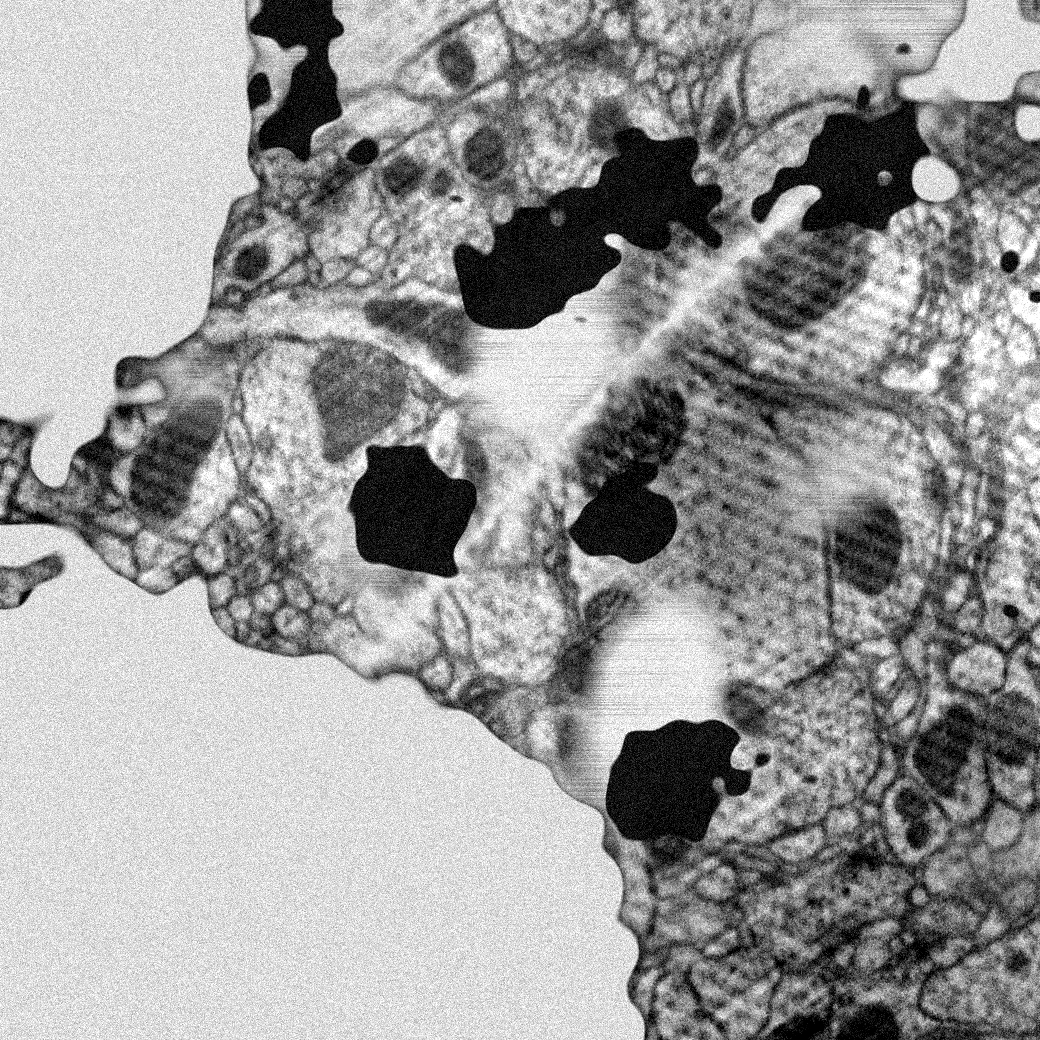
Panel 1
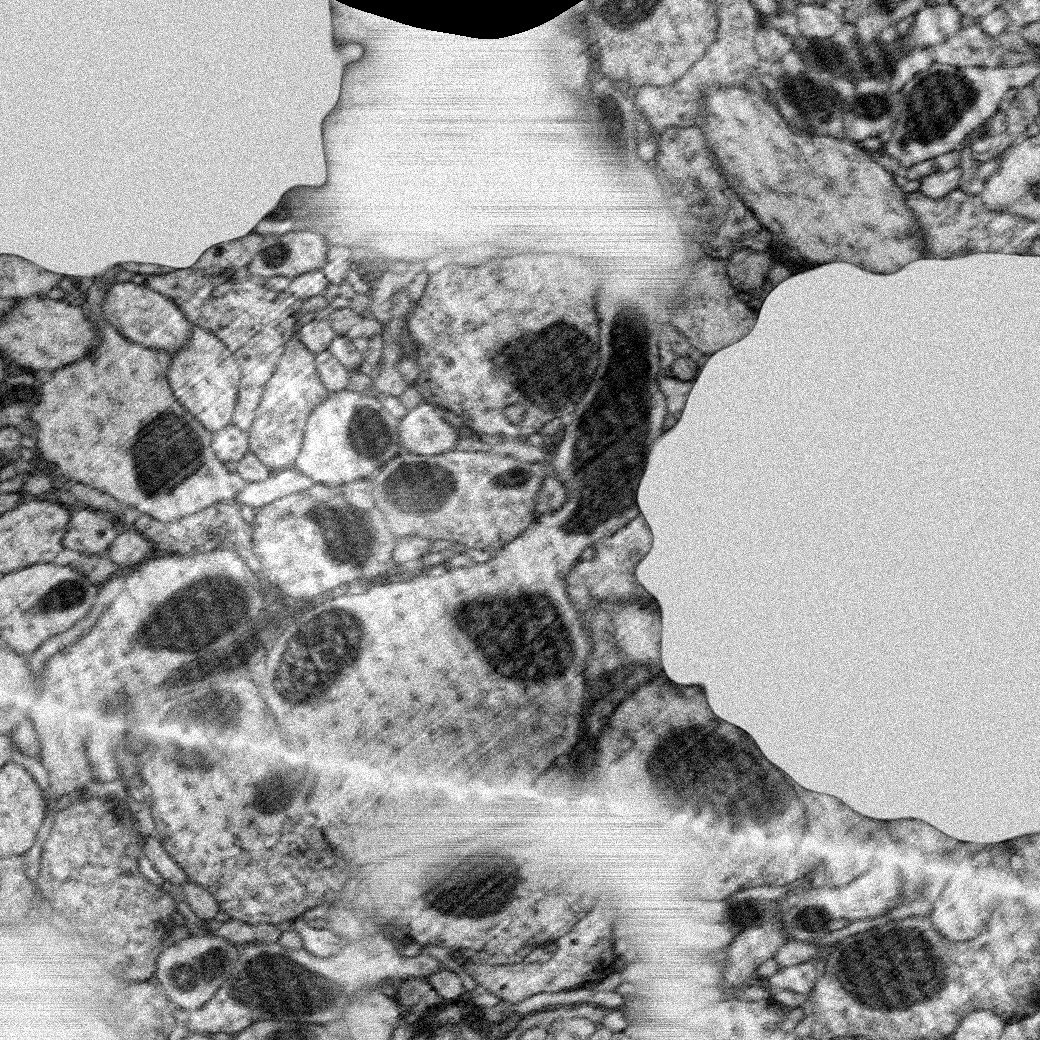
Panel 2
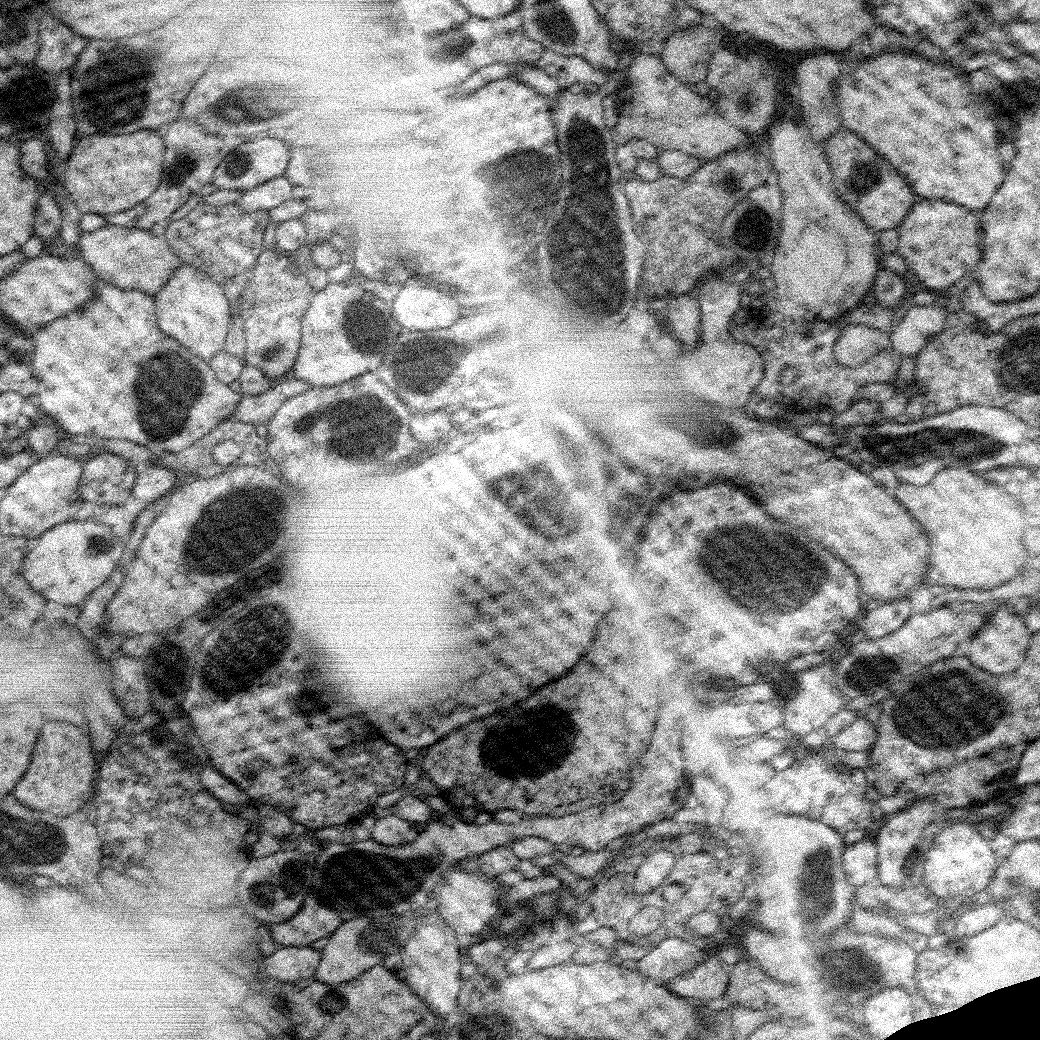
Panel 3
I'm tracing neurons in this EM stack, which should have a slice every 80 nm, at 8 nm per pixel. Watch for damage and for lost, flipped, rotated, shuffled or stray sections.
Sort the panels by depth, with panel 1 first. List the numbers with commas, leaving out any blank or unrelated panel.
1, 2, 3

